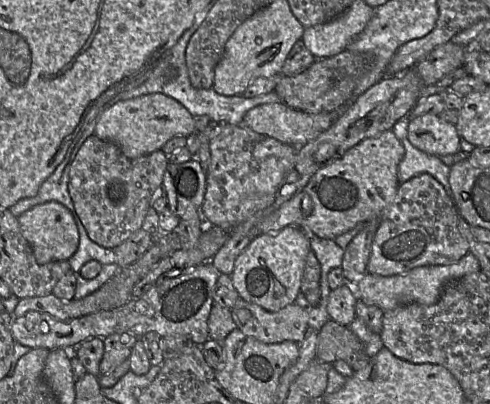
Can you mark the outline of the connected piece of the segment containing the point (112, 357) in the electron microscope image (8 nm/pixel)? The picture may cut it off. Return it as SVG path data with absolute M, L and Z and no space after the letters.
M131 333L112 334L104 338L104 354L100 362L100 375L113 371L125 360L129 360L132 347L140 337Z

